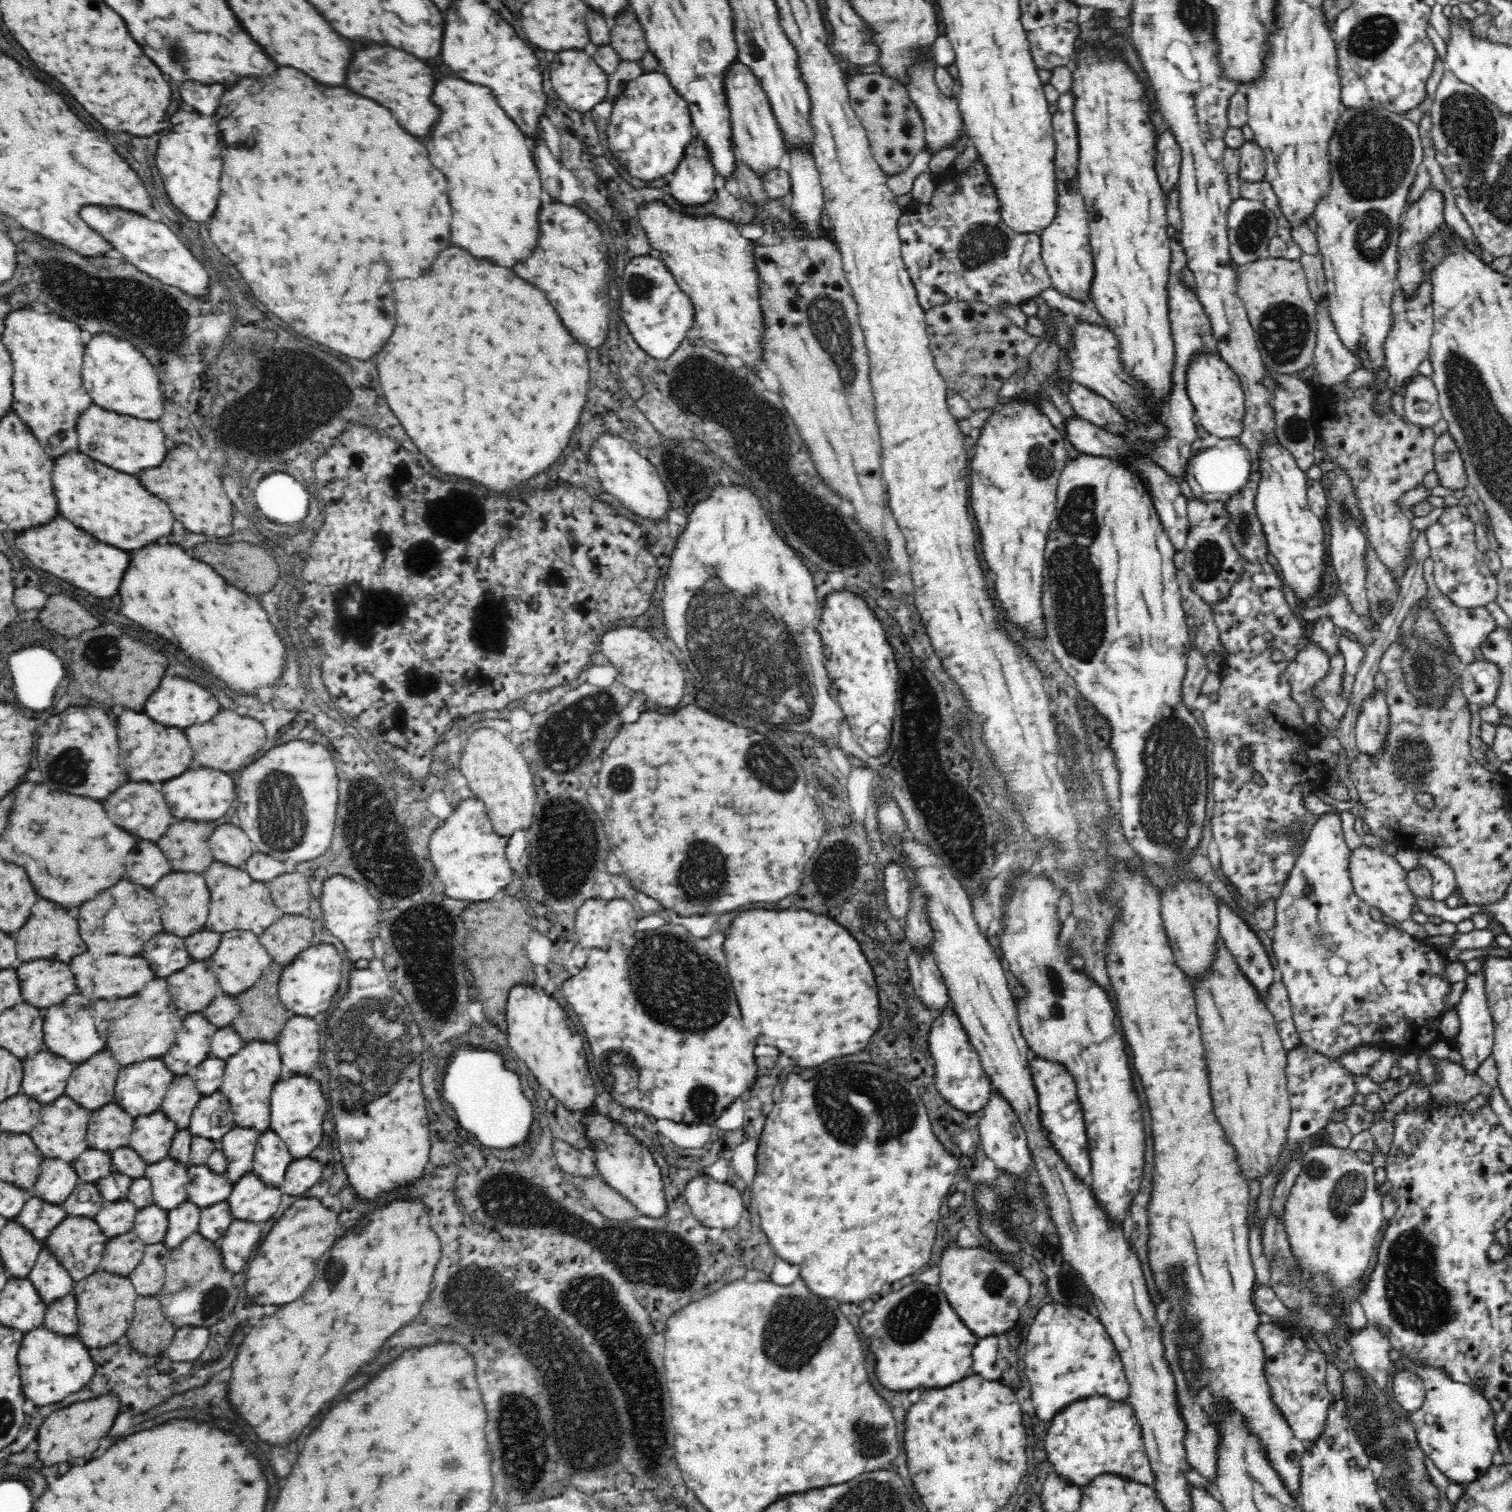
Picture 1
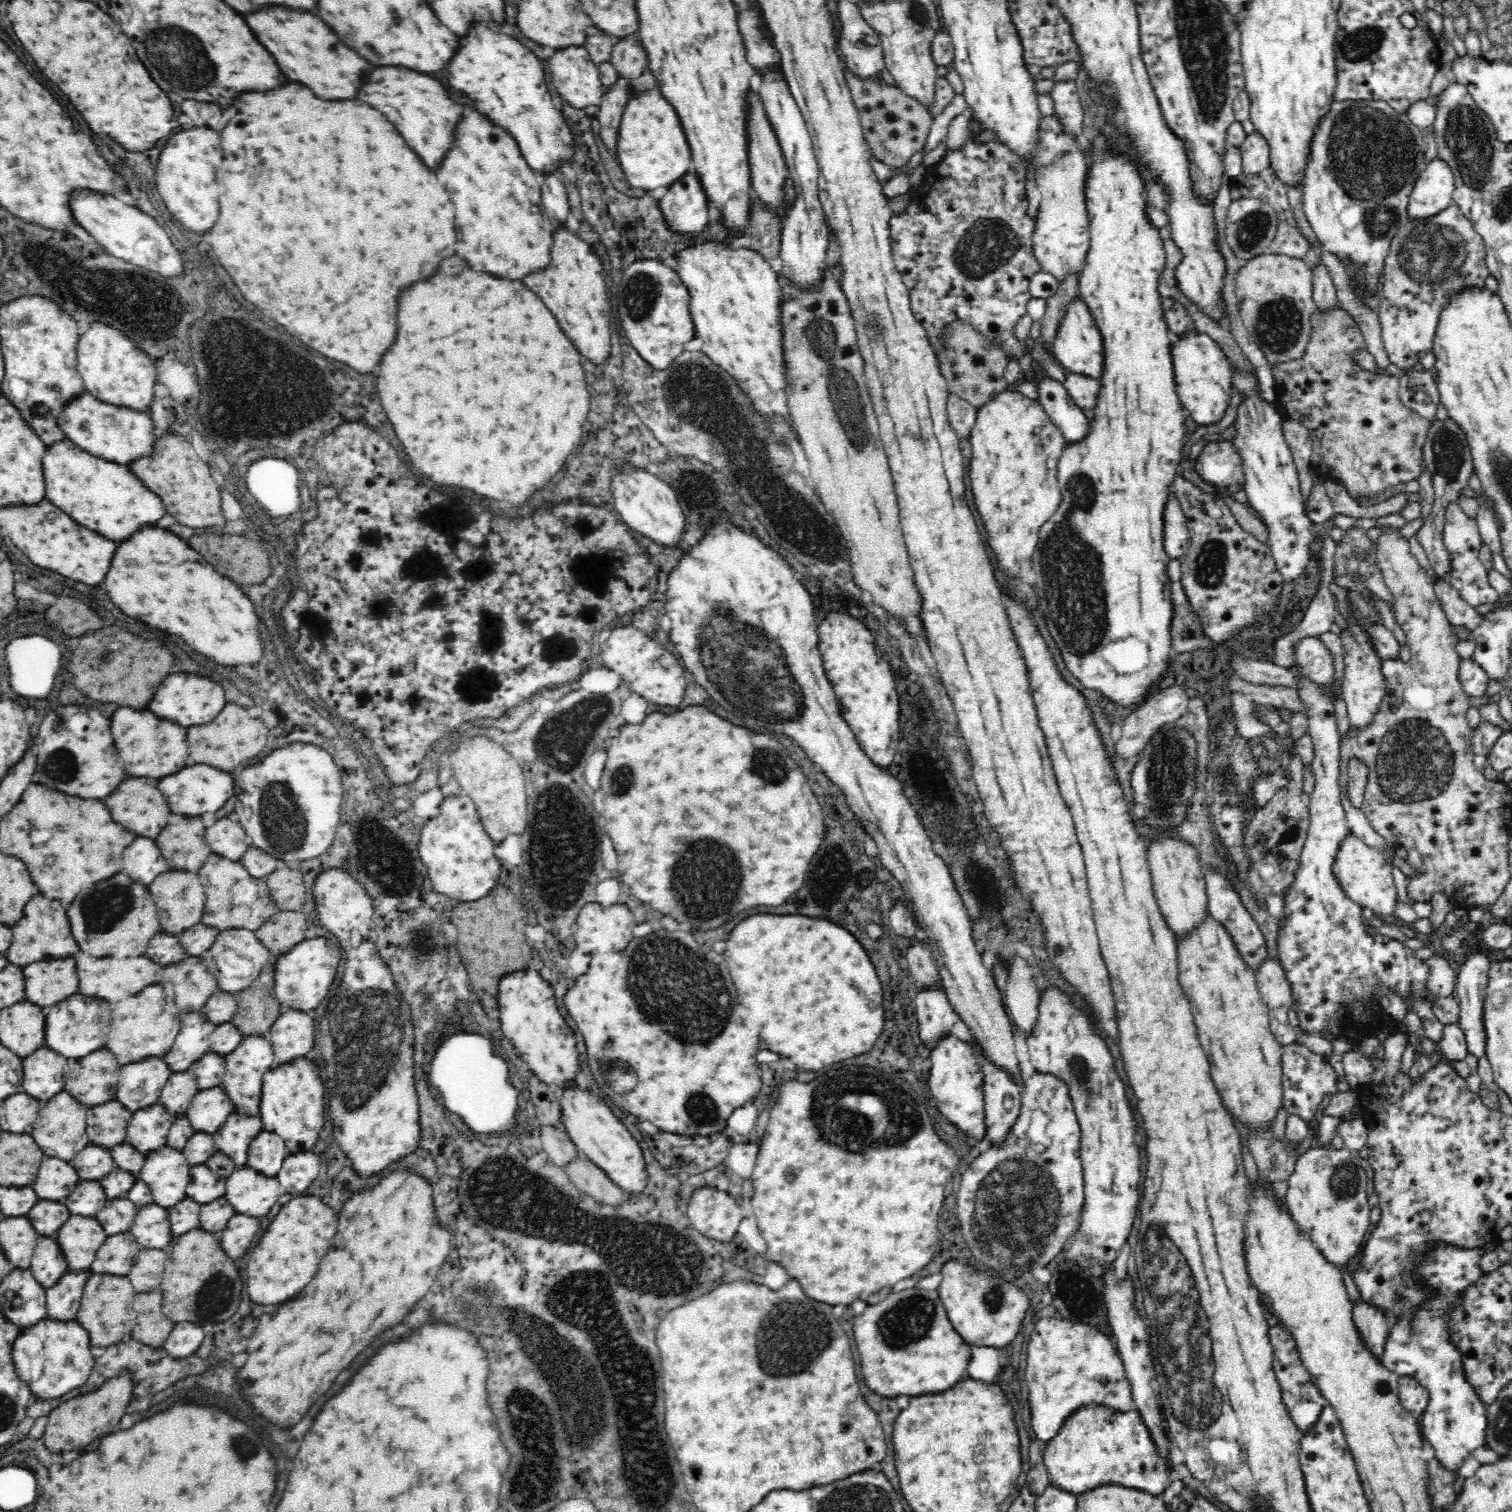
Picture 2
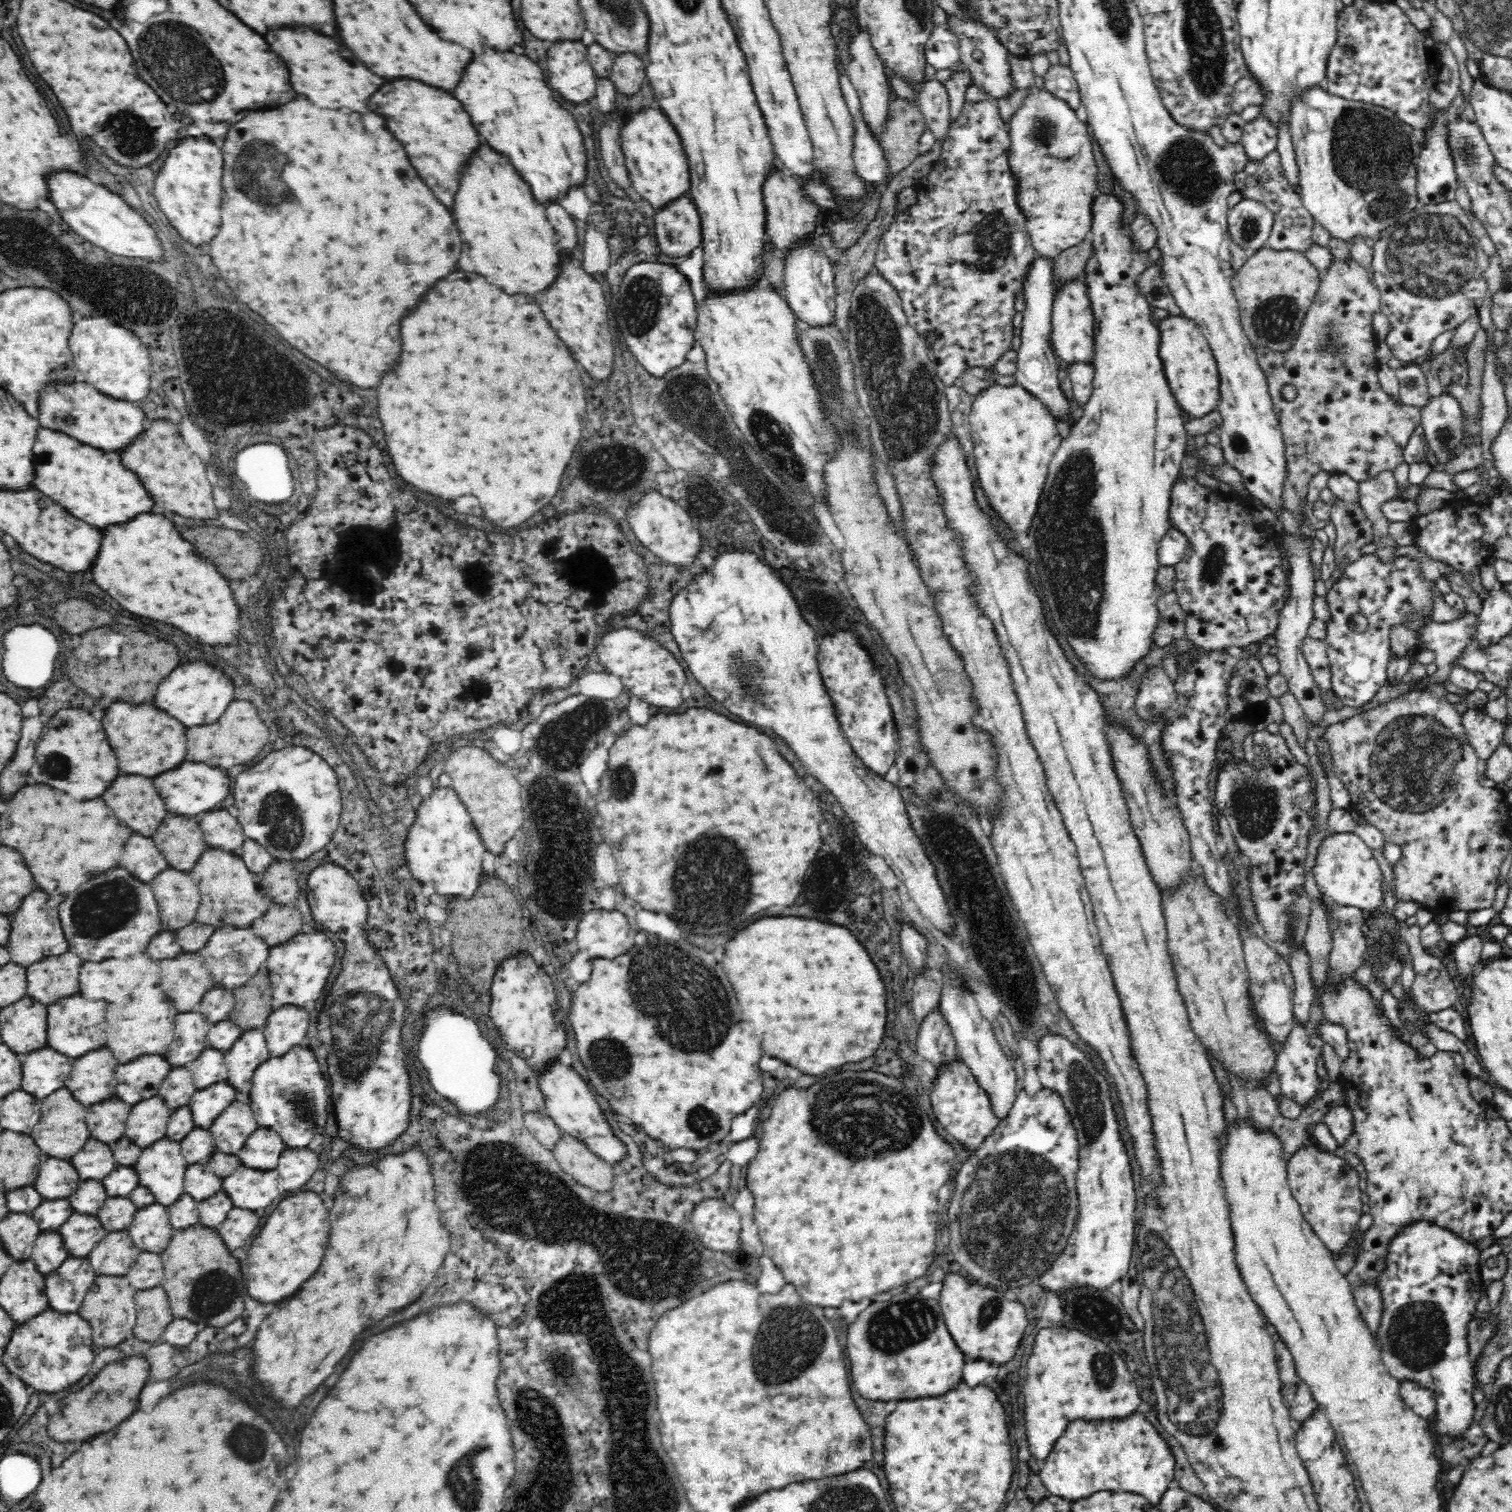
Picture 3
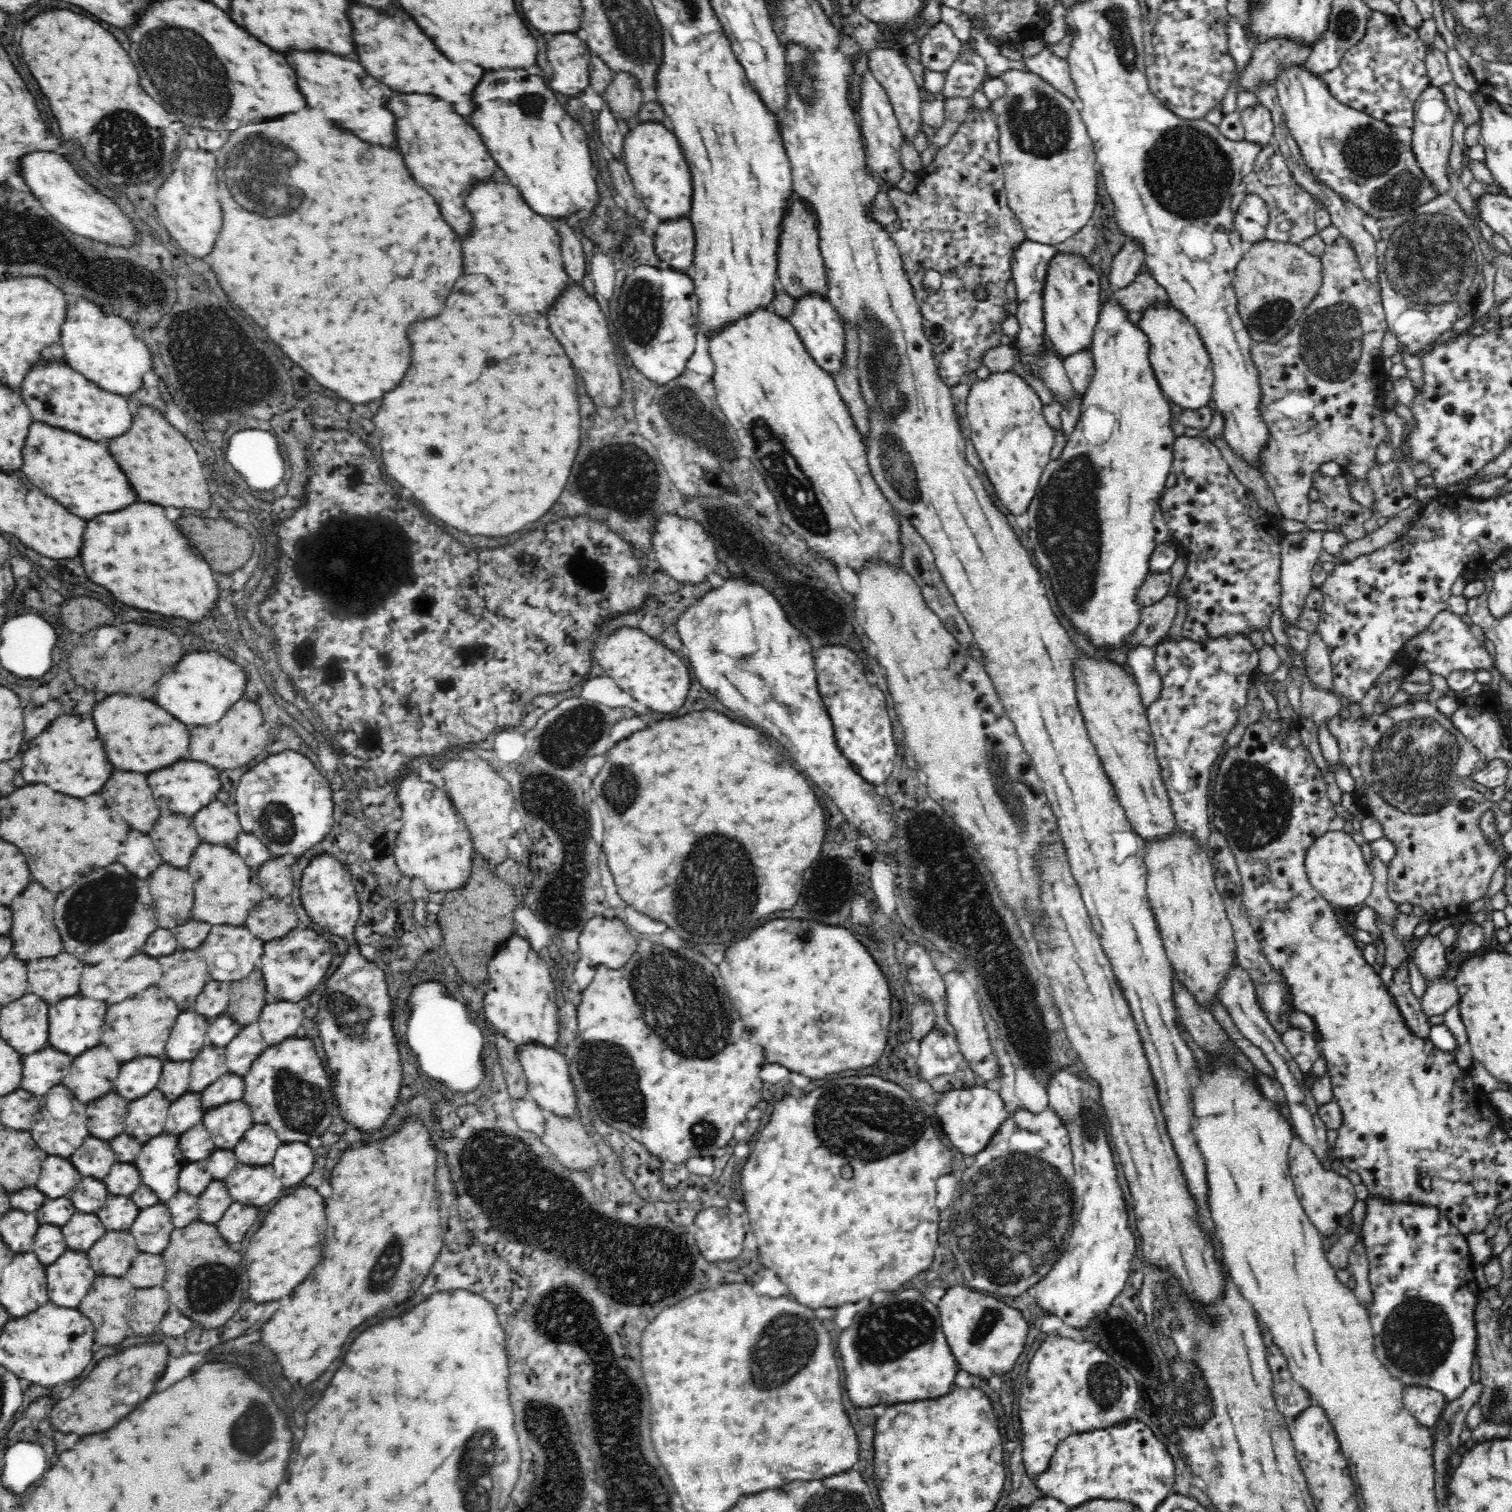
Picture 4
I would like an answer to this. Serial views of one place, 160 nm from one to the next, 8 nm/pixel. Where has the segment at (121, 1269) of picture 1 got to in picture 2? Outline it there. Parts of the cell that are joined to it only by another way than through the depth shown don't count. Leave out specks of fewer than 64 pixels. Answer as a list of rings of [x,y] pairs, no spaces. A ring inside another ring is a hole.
[[[130,1232],[110,1236],[106,1240],[106,1244],[102,1244],[102,1248],[98,1250],[92,1270],[100,1272],[100,1274],[126,1276],[130,1272],[130,1268],[134,1266],[134,1258],[138,1256],[140,1250],[142,1250],[142,1246],[134,1240],[134,1236]]]

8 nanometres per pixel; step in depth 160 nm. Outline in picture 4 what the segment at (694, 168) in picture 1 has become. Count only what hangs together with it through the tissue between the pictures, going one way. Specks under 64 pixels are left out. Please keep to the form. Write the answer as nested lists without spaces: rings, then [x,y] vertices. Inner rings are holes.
[[[684,215],[675,219],[661,221],[653,236],[653,246],[661,260],[668,262],[669,268],[686,271],[693,262],[696,246],[694,225],[690,216]]]

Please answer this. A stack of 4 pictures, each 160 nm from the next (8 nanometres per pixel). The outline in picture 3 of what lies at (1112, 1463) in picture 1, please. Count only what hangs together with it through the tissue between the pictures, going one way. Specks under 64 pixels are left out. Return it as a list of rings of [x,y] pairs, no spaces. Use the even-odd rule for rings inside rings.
[[[1138,1412],[1121,1419],[1092,1419],[1078,1418],[1074,1420],[1066,1432],[1056,1440],[1046,1464],[1040,1468],[1040,1479],[1048,1491],[1054,1496],[1080,1500],[1100,1490],[1112,1492],[1138,1492],[1146,1496],[1152,1504],[1160,1502],[1164,1491],[1172,1484],[1174,1470],[1174,1457],[1169,1446],[1149,1420]]]

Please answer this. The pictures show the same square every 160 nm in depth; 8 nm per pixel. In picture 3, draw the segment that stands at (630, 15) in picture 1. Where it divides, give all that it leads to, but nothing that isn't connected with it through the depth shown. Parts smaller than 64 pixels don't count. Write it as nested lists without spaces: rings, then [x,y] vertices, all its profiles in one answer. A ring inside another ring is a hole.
[[[635,52],[615,54],[610,79],[618,94],[632,96],[639,92],[645,77],[646,59]]]

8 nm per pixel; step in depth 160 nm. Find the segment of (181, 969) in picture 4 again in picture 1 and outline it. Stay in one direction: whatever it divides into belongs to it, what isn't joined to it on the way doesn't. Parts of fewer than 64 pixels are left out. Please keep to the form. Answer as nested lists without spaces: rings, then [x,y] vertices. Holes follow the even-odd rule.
[[[194,962],[182,972],[176,972],[168,978],[168,984],[174,1002],[188,1012],[204,1010],[218,994],[223,993],[212,968],[204,962]]]

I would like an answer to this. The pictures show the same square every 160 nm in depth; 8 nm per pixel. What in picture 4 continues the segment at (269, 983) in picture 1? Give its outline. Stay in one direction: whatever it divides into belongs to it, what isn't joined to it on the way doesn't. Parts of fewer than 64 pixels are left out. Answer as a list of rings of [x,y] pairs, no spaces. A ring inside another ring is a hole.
[[[260,968],[253,970],[252,974],[248,976],[248,980],[230,982],[226,1014],[241,1027],[250,1023],[258,1023],[259,1014],[268,1003],[266,1002],[266,992]]]

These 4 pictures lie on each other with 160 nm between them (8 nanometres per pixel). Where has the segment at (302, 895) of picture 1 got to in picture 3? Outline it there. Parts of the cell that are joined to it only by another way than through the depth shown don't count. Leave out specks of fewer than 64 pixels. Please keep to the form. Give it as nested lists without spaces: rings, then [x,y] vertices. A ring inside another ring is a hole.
[[[280,860],[276,862],[269,866],[268,872],[262,874],[264,886],[274,902],[293,906],[298,900],[298,874],[290,866],[290,862],[280,862]]]

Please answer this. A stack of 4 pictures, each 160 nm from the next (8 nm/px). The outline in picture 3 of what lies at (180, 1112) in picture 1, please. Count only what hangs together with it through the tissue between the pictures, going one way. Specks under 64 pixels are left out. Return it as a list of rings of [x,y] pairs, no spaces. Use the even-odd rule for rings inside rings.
[[[174,1068],[160,1088],[160,1098],[168,1108],[180,1108],[190,1102],[197,1088],[194,1086],[189,1070]]]

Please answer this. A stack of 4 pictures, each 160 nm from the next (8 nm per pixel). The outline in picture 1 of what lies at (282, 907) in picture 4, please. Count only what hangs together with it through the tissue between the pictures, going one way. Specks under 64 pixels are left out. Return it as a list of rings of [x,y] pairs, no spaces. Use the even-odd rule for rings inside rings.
[[[284,914],[259,936],[259,940],[272,962],[287,966],[303,951],[317,944],[314,936],[310,919],[302,915]]]

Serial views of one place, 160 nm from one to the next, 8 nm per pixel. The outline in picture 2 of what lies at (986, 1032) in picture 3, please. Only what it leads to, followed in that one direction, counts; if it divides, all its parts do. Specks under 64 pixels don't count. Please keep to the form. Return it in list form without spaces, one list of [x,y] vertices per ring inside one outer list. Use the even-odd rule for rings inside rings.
[[[974,1041],[970,1045],[978,1052],[985,1073],[983,1136],[986,1136],[988,1142],[992,1142],[991,1146],[1002,1148],[1020,1116],[1022,1094],[1006,1073],[1002,1073],[985,1059]]]

